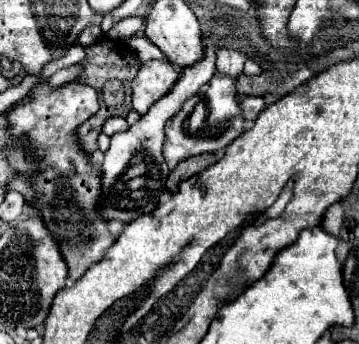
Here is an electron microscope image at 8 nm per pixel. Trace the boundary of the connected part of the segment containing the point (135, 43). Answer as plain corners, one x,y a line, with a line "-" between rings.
134,36
128,40
128,46
136,52
138,60
140,62
148,62
148,60
154,60
154,58
164,58
164,54
144,36

